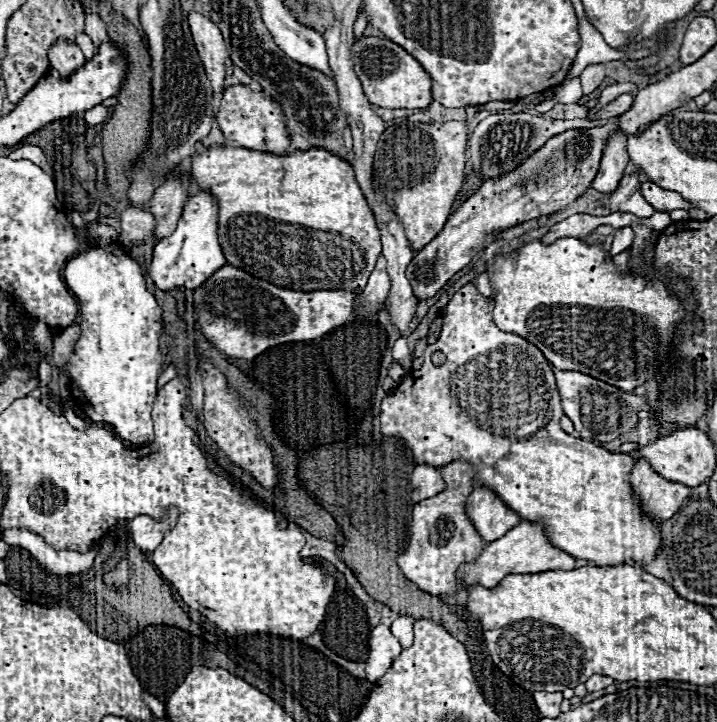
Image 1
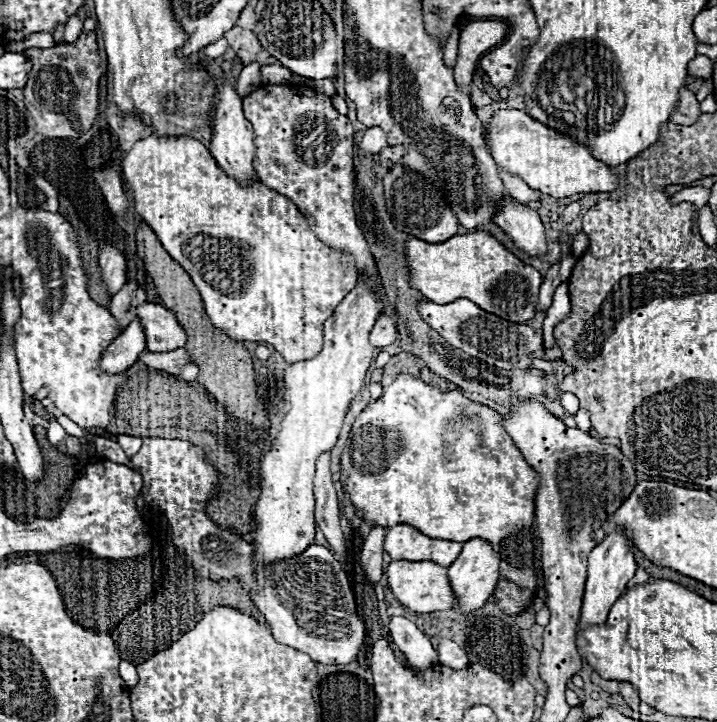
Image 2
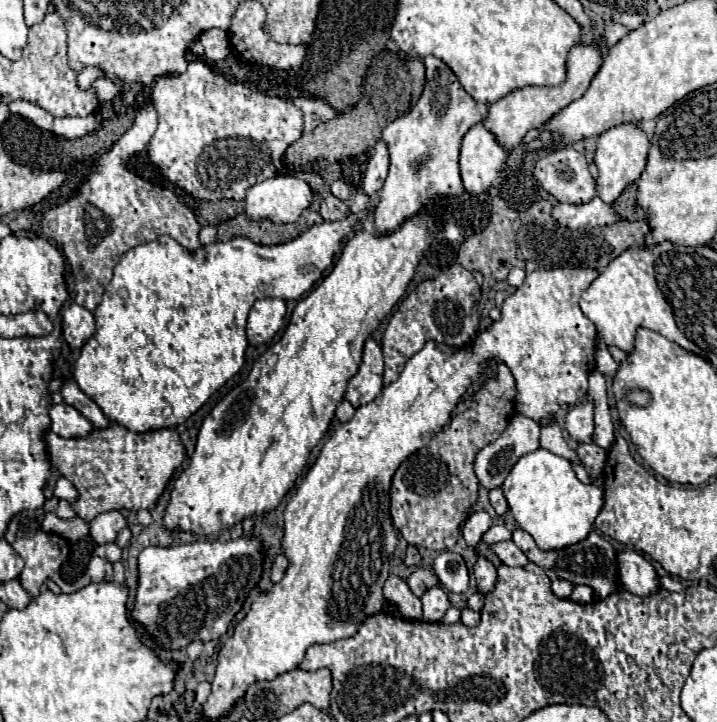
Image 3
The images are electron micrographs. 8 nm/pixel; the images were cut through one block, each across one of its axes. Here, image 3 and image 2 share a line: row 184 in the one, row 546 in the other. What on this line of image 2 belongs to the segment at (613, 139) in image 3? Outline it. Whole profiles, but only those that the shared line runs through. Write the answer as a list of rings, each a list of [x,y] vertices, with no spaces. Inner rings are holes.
[[[622,528],[610,532],[588,556],[588,580],[582,600],[582,614],[580,614],[580,628],[586,626],[604,626],[608,620],[608,612],[612,604],[624,594],[628,580],[636,574],[636,560],[630,550],[630,534]]]

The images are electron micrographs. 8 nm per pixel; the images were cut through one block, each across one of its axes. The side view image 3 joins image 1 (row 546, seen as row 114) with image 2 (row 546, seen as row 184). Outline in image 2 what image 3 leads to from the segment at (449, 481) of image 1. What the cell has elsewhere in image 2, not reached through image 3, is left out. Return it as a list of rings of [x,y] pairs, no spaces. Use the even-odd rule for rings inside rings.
[[[396,524],[388,528],[388,534],[384,538],[384,550],[394,560],[430,560],[438,566],[448,568],[460,554],[462,544],[450,540],[432,540],[408,524]]]

